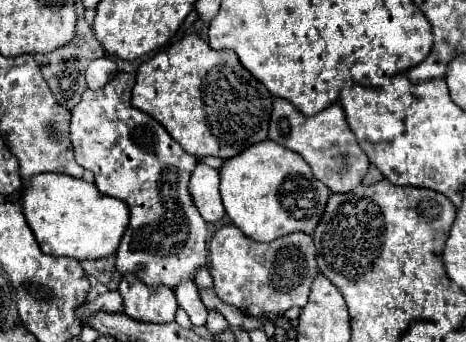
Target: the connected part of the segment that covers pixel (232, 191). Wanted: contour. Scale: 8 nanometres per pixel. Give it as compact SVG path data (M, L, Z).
M273 140L249 146L237 158L223 160L219 176L227 216L245 236L257 242L271 242L289 232L311 234L329 198L329 188L313 176L309 164Z

